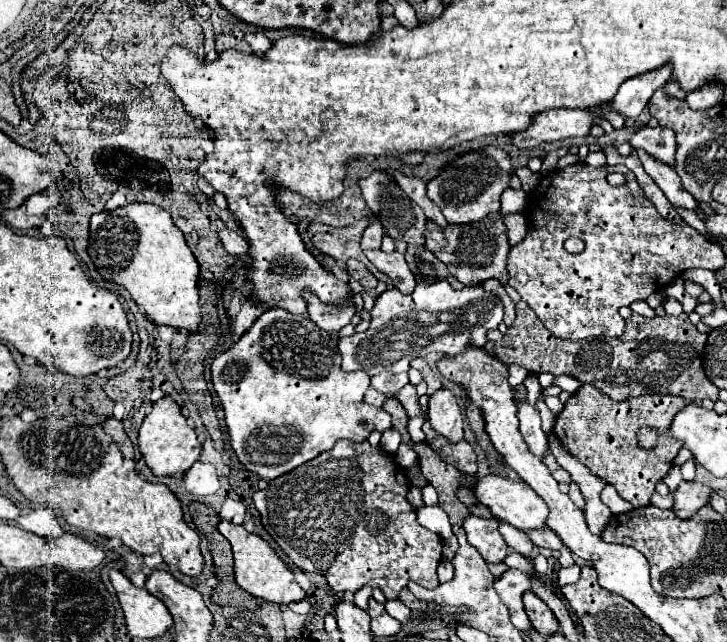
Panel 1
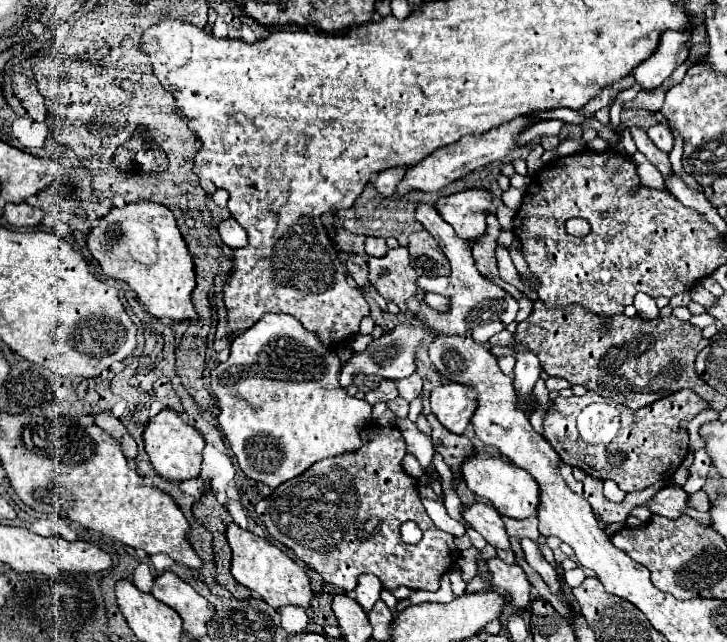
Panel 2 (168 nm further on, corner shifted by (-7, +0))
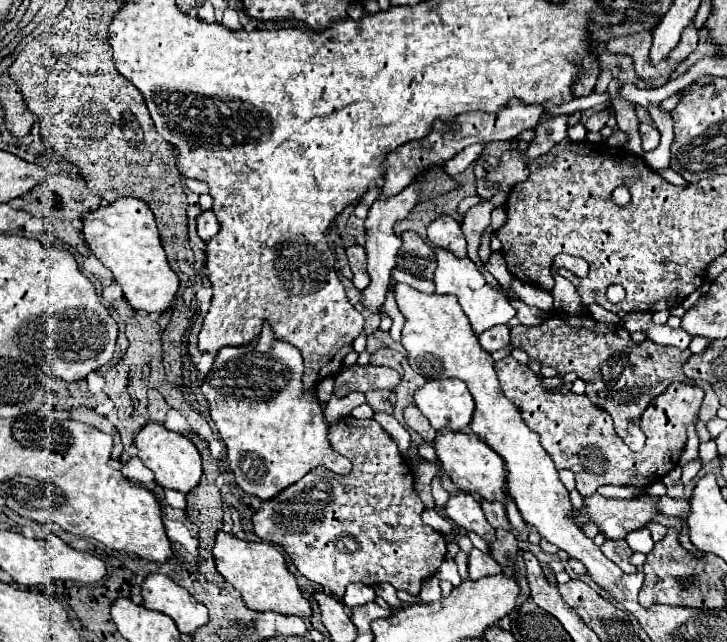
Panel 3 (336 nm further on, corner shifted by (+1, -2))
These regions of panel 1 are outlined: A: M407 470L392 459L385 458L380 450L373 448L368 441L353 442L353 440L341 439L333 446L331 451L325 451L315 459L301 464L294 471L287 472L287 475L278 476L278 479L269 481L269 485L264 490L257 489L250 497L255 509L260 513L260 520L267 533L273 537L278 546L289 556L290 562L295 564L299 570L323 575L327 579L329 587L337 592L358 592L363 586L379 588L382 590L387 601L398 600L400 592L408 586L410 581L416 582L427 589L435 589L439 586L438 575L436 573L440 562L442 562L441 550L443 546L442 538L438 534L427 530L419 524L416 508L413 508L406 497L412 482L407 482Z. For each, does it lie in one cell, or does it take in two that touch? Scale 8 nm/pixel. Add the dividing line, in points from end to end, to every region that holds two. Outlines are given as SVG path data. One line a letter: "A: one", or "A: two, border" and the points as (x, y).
A: one

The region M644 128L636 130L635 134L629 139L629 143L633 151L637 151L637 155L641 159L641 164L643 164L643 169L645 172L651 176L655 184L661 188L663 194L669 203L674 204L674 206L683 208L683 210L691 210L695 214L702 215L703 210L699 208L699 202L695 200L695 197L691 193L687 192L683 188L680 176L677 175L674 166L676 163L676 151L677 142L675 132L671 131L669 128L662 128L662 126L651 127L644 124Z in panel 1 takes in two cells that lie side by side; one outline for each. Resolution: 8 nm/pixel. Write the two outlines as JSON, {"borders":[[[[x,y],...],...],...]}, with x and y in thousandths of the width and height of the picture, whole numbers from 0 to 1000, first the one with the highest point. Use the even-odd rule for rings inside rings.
{"borders":[[[[886,193],[886,199],[875,202],[865,217],[871,235],[887,235],[900,249],[927,260],[930,254],[931,221],[928,206],[911,196],[895,198]]],[[[876,235],[876,241],[879,241],[882,248],[884,263],[895,274],[901,287],[909,293],[915,307],[920,312],[920,316],[927,318],[930,322],[939,324],[939,327],[950,327],[960,335],[967,333],[967,327],[961,324],[961,315],[956,312],[956,307],[953,307],[950,301],[939,293],[935,274],[931,273],[927,260],[900,249],[898,245],[893,243],[887,235]]]]}

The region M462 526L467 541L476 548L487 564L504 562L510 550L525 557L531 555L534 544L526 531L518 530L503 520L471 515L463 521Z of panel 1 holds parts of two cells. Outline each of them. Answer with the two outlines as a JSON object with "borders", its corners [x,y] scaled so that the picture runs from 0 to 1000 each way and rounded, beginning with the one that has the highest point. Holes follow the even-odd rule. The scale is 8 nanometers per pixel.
{"borders":[[[[648,802],[637,812],[635,819],[642,843],[655,854],[655,858],[670,879],[693,875],[693,869],[703,855],[685,826],[685,808]]],[[[692,810],[685,812],[685,826],[704,858],[713,860],[722,868],[730,864],[735,847],[725,835],[724,827],[713,826],[713,822],[704,821],[703,816],[693,815]]]]}

